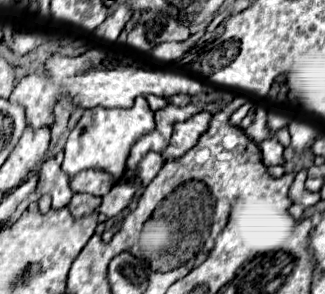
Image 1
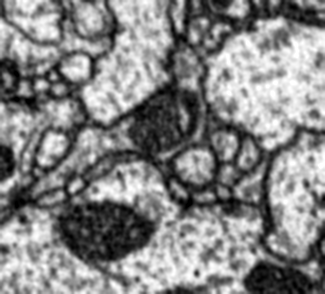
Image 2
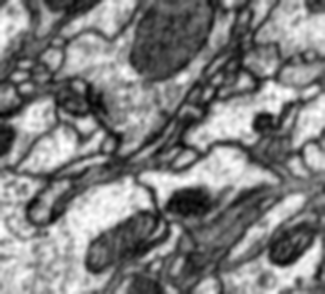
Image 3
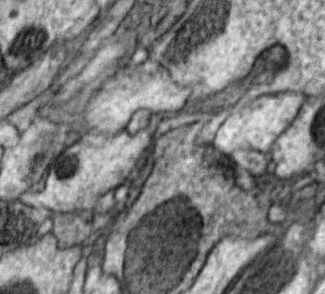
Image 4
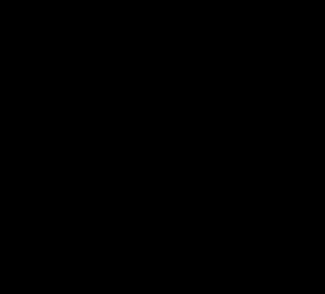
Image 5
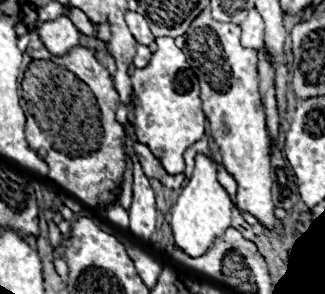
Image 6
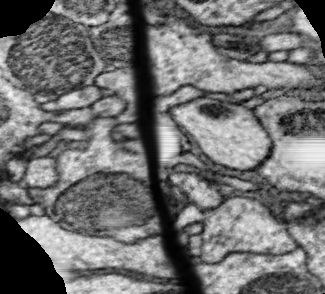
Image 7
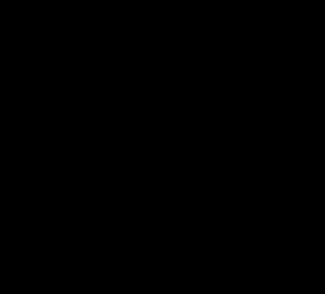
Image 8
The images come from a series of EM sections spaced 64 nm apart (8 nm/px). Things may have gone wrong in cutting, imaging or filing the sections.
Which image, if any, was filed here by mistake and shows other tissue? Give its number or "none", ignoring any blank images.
2

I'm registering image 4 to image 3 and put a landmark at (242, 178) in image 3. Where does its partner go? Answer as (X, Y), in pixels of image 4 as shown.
(78, 112)

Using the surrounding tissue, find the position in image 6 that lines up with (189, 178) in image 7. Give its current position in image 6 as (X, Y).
(146, 196)

